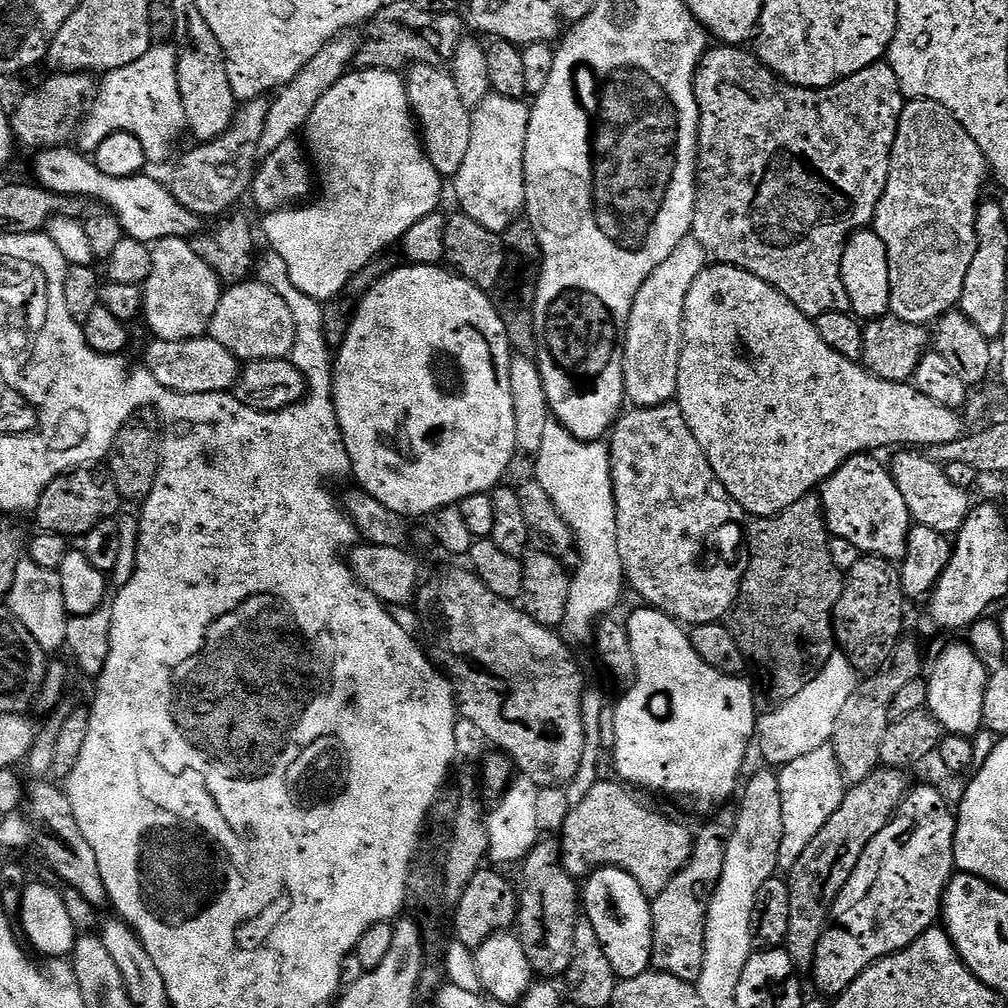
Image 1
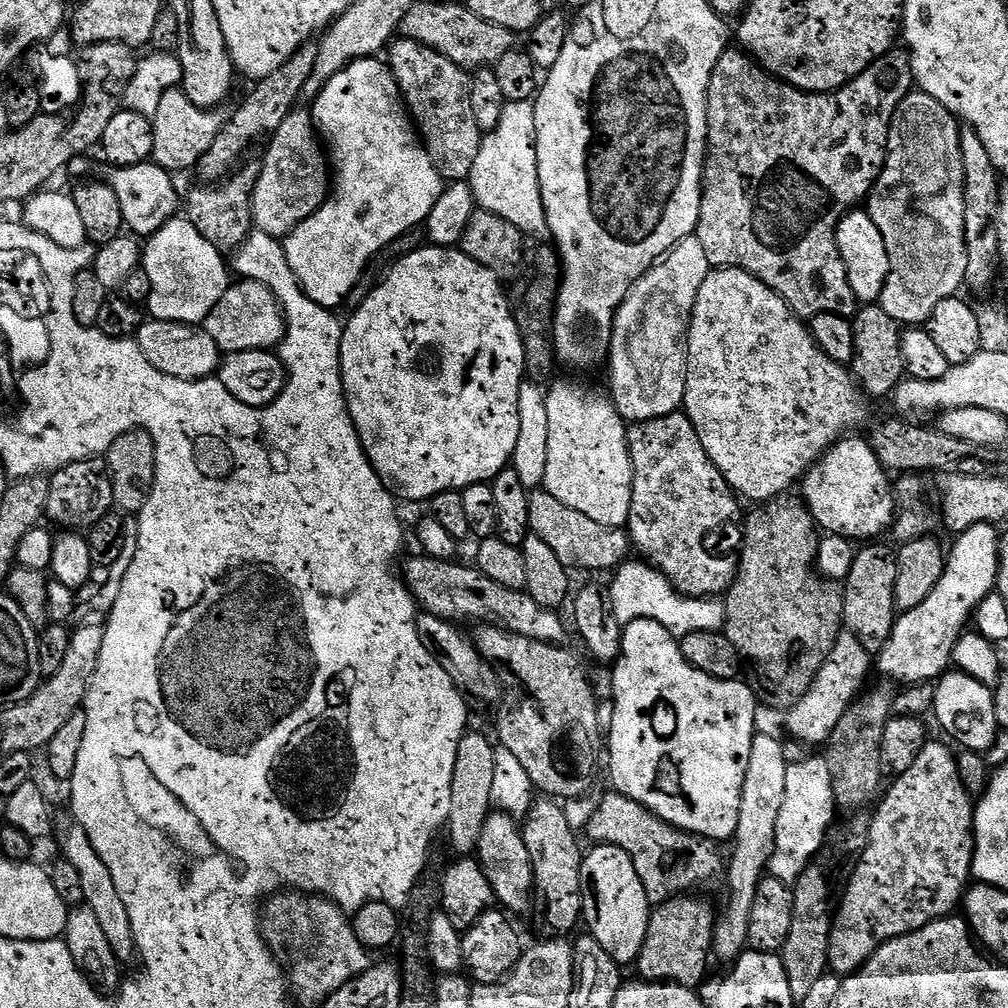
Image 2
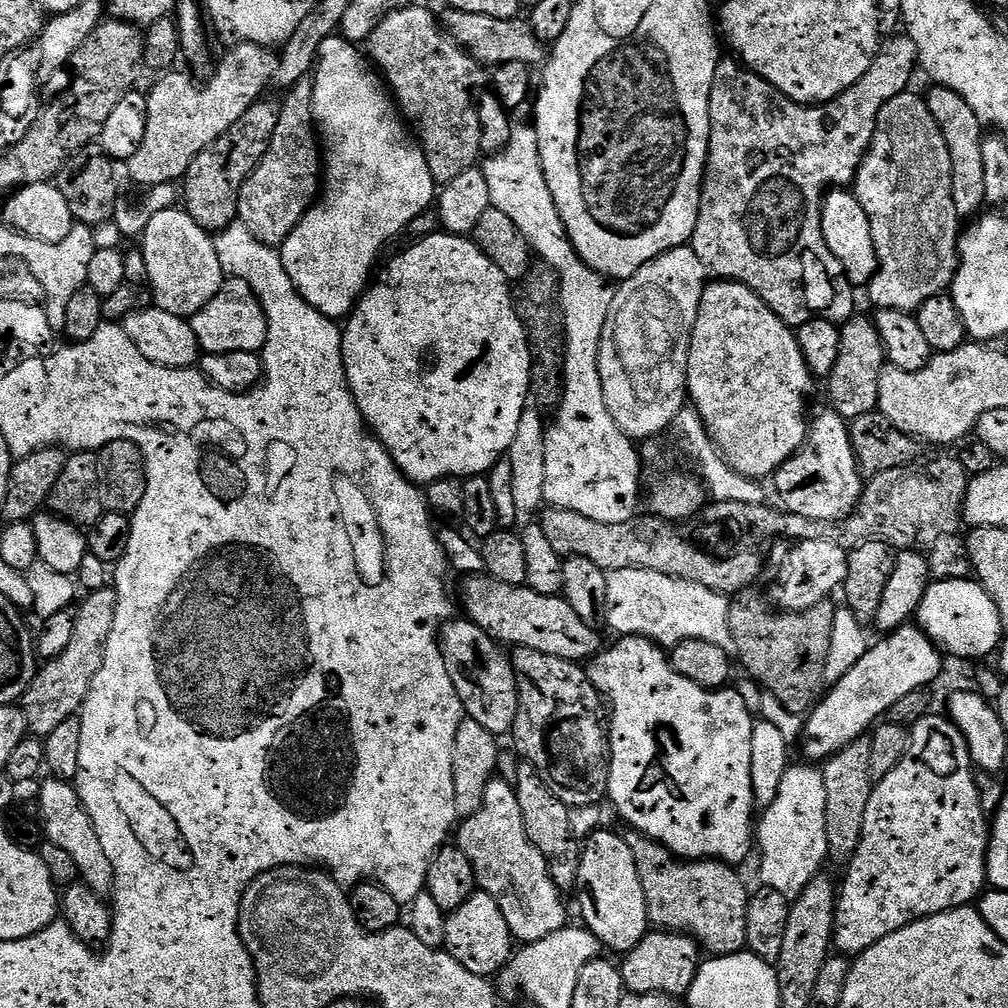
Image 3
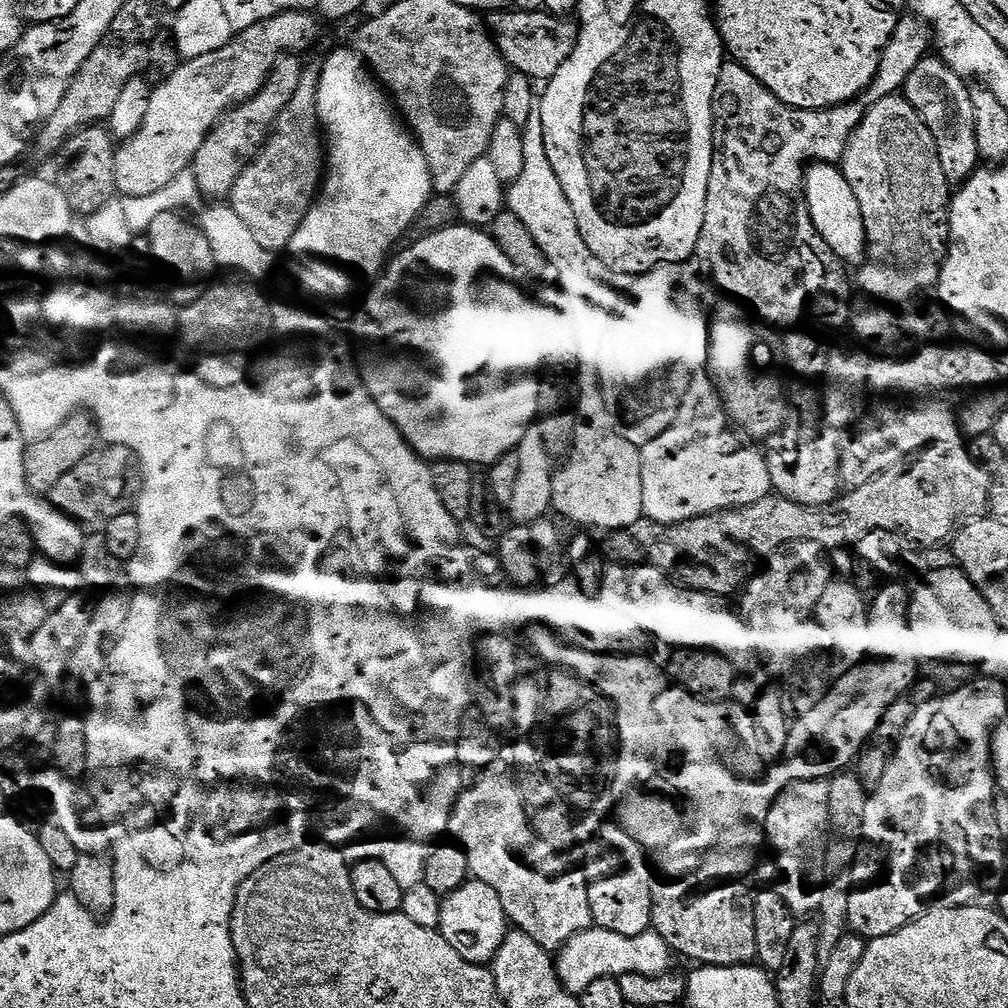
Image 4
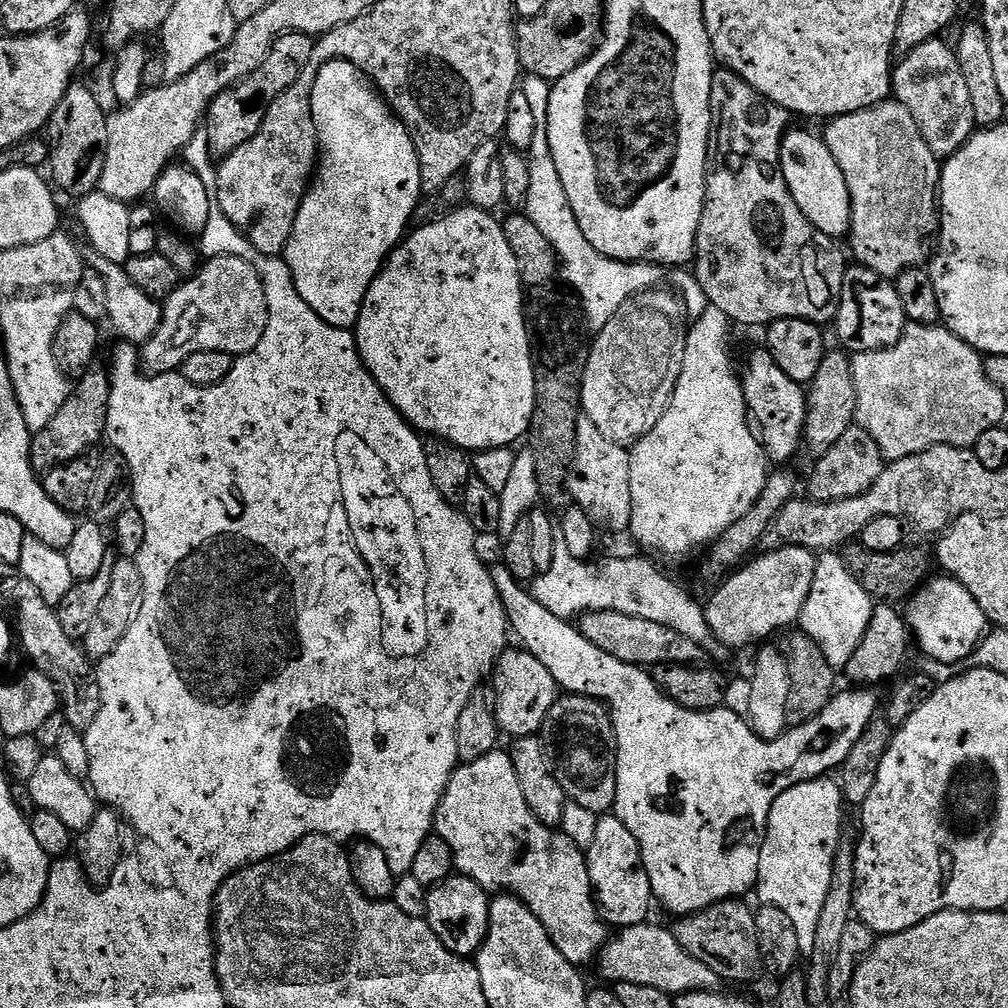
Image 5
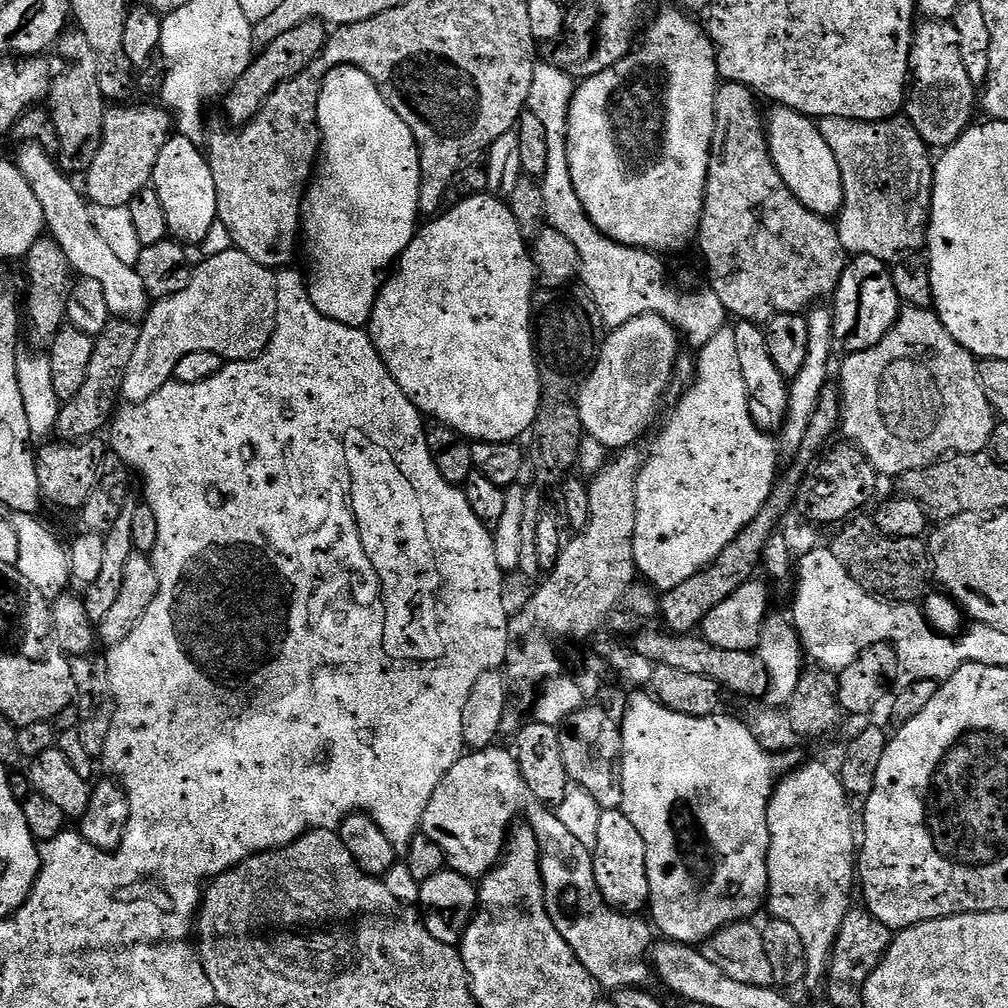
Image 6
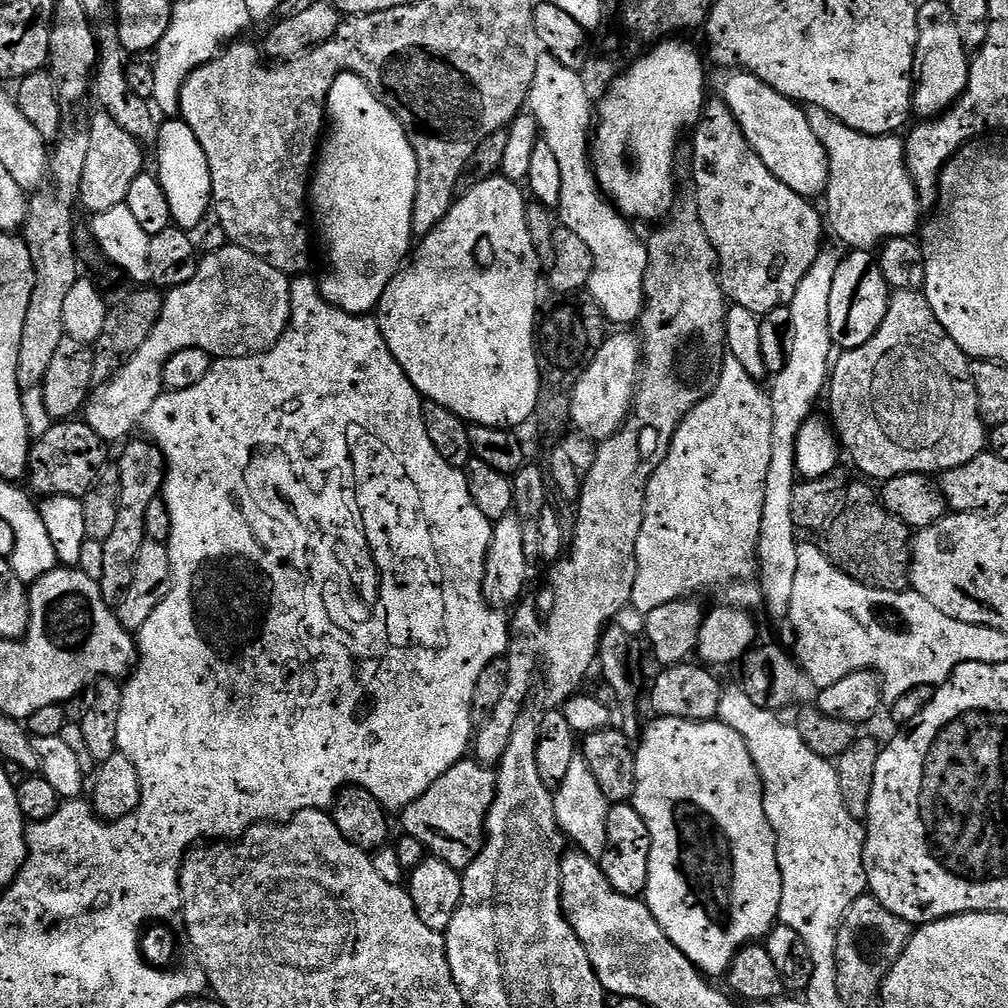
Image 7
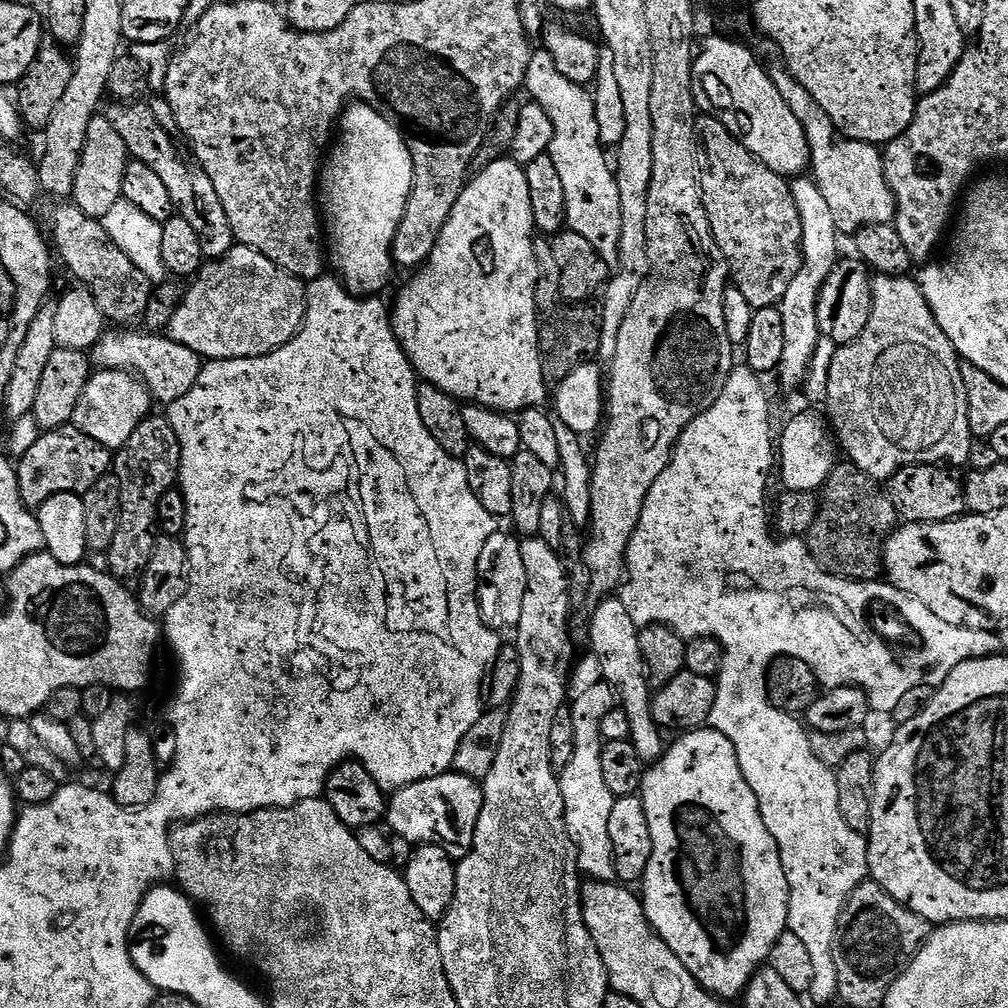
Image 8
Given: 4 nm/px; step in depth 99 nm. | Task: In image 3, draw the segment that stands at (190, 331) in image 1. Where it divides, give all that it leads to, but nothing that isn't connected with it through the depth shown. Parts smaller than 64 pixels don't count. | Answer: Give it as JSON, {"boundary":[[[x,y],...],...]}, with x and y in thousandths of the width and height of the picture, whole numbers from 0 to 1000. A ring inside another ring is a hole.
{"boundary":[[[181,206],[155,210],[143,226],[139,241],[152,301],[165,311],[188,316],[221,286],[224,275],[209,231],[196,224]]]}

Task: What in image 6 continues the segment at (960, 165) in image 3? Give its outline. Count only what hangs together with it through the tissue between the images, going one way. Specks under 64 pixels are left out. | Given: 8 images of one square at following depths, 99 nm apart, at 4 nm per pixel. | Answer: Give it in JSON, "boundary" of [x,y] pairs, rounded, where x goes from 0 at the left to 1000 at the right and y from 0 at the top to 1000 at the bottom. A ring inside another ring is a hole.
{"boundary":[[[917,20],[908,29],[903,54],[903,86],[899,92],[899,117],[911,129],[925,149],[943,145],[965,122],[966,85],[958,65],[954,65],[954,50],[950,46],[950,30],[942,22]]]}

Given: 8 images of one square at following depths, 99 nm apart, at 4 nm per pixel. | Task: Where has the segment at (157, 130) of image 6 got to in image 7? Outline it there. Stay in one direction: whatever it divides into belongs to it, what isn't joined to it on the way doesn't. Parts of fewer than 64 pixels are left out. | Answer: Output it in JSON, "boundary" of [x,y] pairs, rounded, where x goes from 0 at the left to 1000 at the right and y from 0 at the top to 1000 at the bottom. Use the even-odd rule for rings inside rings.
{"boundary":[[[96,110],[91,119],[91,127],[86,128],[89,137],[89,153],[85,153],[85,169],[81,169],[81,185],[78,201],[87,212],[109,208],[123,200],[133,179],[144,170],[143,151],[138,139],[135,139],[109,113]]]}

